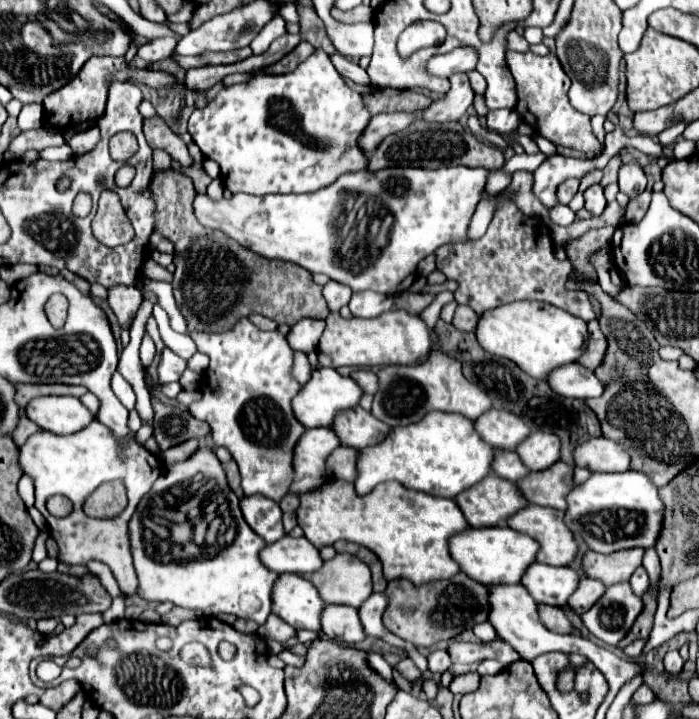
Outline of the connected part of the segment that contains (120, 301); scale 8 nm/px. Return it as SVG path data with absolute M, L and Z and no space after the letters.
M114 286L108 290L108 304L110 304L112 312L116 314L122 330L130 330L140 302L142 302L142 294L138 288Z

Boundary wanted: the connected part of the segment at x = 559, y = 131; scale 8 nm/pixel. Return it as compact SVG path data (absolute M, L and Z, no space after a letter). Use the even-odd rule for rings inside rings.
M508 50L506 52L506 66L510 68L514 80L516 80L516 92L518 92L518 102L516 102L516 112L518 116L536 128L536 132L544 138L548 138L556 146L572 148L584 154L600 154L602 144L596 140L590 128L590 118L582 112L576 112L570 102L568 102L568 88L570 88L570 78L562 70L558 58L554 54L548 56L536 56L532 52L518 54Z

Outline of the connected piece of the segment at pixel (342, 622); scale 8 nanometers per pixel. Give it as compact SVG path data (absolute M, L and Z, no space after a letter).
M328 604L322 612L322 632L328 638L348 646L354 646L366 638L366 632L358 618L358 610L350 606Z

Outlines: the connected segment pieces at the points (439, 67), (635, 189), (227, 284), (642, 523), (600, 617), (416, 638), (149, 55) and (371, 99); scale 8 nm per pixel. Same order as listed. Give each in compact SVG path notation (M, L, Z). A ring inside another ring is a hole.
M456 48L448 54L438 54L426 62L426 72L432 76L450 78L456 72L470 72L476 66L476 52L472 48Z
M626 162L618 170L618 184L620 192L624 192L628 198L636 198L646 188L646 176L638 162Z
M176 170L154 174L150 190L156 200L156 230L174 242L174 298L190 330L228 332L250 314L262 314L290 326L302 318L324 320L328 316L322 286L312 282L308 270L294 262L268 260L242 248L224 232L202 228L194 216L196 190L188 176Z
M626 470L620 474L592 474L584 484L572 488L572 492L566 496L566 502L566 526L574 532L576 538L582 538L590 550L600 554L612 554L624 548L654 548L662 532L664 504L658 496L658 488L650 484L650 476L646 476L644 472Z
M630 584L608 586L602 600L582 614L586 628L606 644L616 646L642 612L642 600L632 594Z
M464 572L448 580L422 584L420 588L408 580L392 580L386 588L388 608L384 612L384 626L402 640L418 646L434 646L442 640L450 640L462 634L466 628L474 628L480 622L488 622L490 614L490 588L468 578Z
M156 38L156 40L150 40L144 46L140 46L138 56L146 62L160 62L174 52L176 44L178 44L176 38Z
M384 88L372 96L364 96L364 102L370 112L380 114L380 112L406 112L412 108L426 108L430 104L430 98L414 90Z

